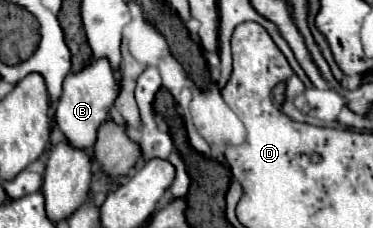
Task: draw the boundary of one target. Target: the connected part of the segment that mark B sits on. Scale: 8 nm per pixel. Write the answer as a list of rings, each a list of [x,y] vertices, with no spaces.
[[[107,57],[93,59],[91,65],[81,69],[79,73],[69,73],[63,83],[63,93],[59,97],[55,119],[59,129],[65,133],[67,141],[77,149],[89,149],[97,141],[97,129],[109,117],[109,109],[113,107],[117,95],[121,91],[119,71],[109,63]]]

